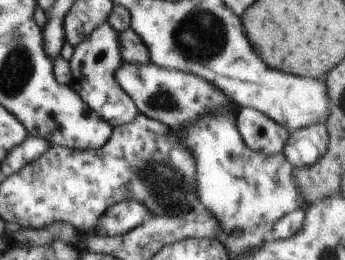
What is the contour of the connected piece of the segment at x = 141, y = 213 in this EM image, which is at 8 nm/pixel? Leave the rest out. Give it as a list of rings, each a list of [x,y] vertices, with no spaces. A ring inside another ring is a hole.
[[[120,200],[105,211],[101,223],[97,223],[97,233],[101,235],[125,235],[127,231],[139,227],[150,216],[149,209],[137,201]]]

